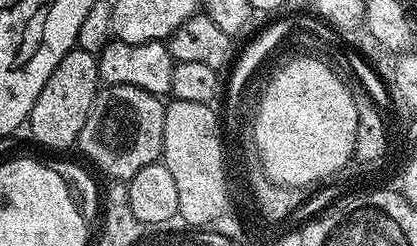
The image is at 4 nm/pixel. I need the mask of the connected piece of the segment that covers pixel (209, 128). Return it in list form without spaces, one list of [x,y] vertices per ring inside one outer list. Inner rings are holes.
[[[171,100],[164,115],[164,143],[161,164],[168,167],[180,198],[178,215],[187,226],[208,219],[222,205],[224,182],[220,180],[218,141],[224,136],[224,125],[215,106]]]

